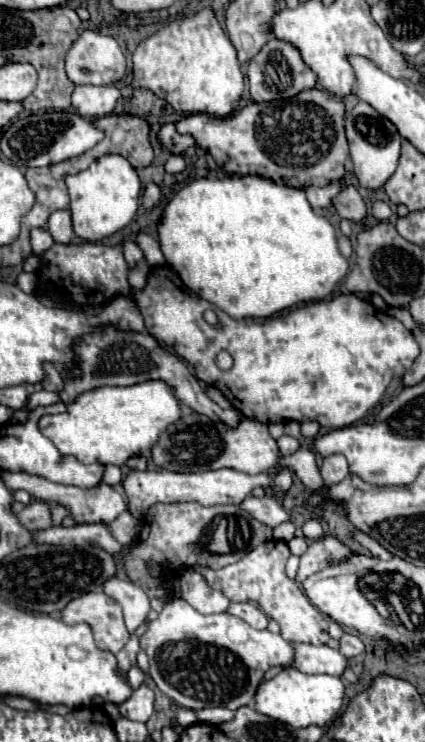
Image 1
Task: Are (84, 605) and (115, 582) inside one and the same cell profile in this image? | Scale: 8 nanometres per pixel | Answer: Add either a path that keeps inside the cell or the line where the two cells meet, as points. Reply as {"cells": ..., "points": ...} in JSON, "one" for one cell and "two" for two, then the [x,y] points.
{"cells":"two","points":[[103,592],[120,604],[126,627],[131,634]]}

